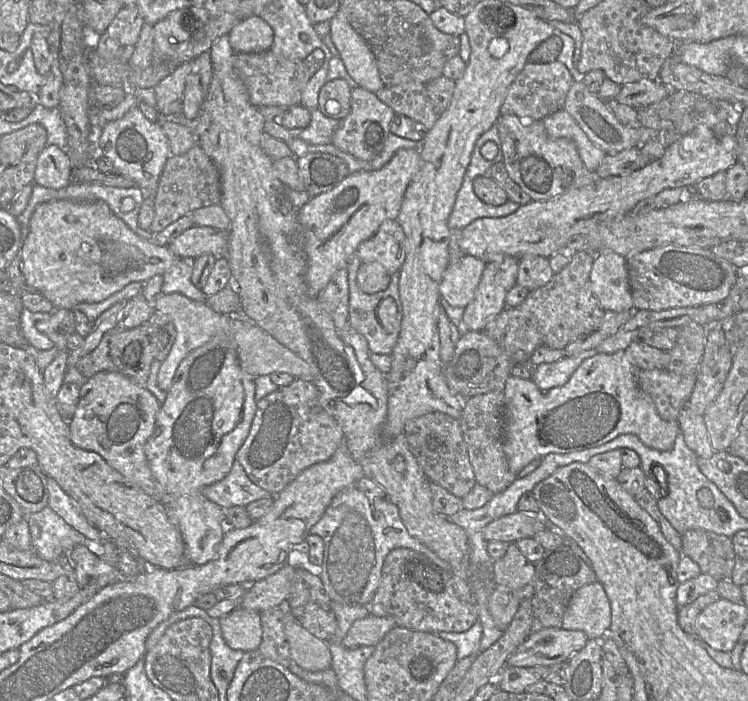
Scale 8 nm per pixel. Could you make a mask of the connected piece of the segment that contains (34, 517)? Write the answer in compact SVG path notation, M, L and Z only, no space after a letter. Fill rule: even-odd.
M49 506L26 515L29 525L32 551L41 559L65 561L68 553L77 545L85 545L87 538L68 525Z

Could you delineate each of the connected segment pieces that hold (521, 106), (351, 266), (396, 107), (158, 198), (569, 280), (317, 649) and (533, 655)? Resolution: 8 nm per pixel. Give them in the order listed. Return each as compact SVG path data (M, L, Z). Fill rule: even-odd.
M554 61L546 64L527 62L509 87L507 96L500 108L500 115L513 114L523 120L543 120L547 116L563 109L573 77L567 67Z
M355 254L351 258L347 267L349 282L349 324L355 331L365 337L370 352L377 354L391 354L398 341L403 319L403 308L399 294L400 271L397 271L391 275L391 281L384 291L374 294L366 294L359 288L357 283L357 275L361 264L362 262L360 257ZM385 298L393 298L397 305L396 321L393 332L387 332L377 317L377 307Z
M406 82L391 87L384 86L375 94L396 114L407 116L420 123L425 132L430 130L437 121L438 116L434 112L425 84Z
M194 146L183 155L170 154L153 196L155 216L150 231L157 234L171 223L196 209L220 205L221 196L219 170L200 146Z
M589 250L572 252L569 263L554 274L546 285L530 291L520 304L521 311L530 312L536 317L543 337L542 345L564 349L601 322L606 311L593 293L590 280L594 256Z
M291 610L284 618L284 633L291 658L301 668L317 672L332 667L329 643L315 637L301 626L291 614Z
M545 628L531 633L508 657L506 665L516 667L553 666L584 648L589 638L581 630Z

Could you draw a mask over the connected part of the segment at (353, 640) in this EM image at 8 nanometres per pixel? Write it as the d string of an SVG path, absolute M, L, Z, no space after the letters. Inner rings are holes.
M369 614L354 621L343 639L343 645L349 649L360 646L375 647L396 626L395 620L391 617L378 617Z

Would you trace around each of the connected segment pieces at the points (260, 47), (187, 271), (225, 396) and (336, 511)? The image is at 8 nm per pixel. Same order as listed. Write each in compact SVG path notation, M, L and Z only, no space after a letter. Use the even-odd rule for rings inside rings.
M252 16L232 28L229 41L235 53L258 53L271 48L274 32L261 17Z
M180 258L164 274L162 294L180 293L191 300L207 302L207 296L192 280L194 258Z
M219 333L215 335L207 343L191 351L179 364L172 384L167 391L167 397L161 404L161 407L156 415L153 433L144 445L144 453L151 472L156 481L166 492L162 500L159 502L163 504L170 521L179 529L185 544L185 555L191 565L203 565L213 560L216 557L218 546L220 545L226 531L223 508L208 500L202 494L202 489L210 484L220 481L229 474L235 460L236 453L249 434L257 409L257 401L255 399L255 378L256 377L247 374L241 369L237 355L237 346L232 336L227 333Z
M357 485L344 489L333 498L309 534L323 539L323 562L316 572L333 602L369 606L380 584L384 559L396 548L414 550L441 568L449 569L448 563L408 533L395 504L387 498L368 498Z

